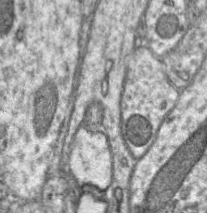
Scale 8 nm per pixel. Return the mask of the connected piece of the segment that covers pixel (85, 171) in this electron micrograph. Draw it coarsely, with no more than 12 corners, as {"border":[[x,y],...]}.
{"border":[[80,126],[69,165],[79,186],[106,190],[112,154],[106,134]]}

